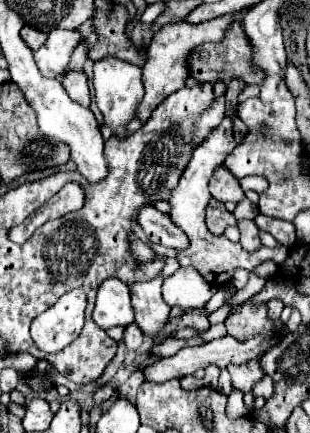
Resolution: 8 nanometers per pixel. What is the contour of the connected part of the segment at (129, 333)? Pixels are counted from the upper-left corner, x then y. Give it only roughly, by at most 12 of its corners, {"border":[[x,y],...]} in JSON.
{"border":[[135,322],[125,328],[123,340],[129,352],[137,352],[143,334]]}

